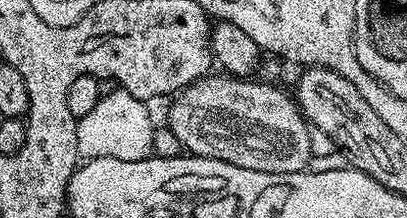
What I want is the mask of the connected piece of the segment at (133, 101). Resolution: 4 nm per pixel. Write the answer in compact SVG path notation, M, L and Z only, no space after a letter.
M119 86L116 92L108 91L103 99L89 110L89 114L78 117L77 150L80 157L121 158L125 162L137 162L154 153L154 132L156 121L151 121L151 112L146 103L127 92L126 87Z

